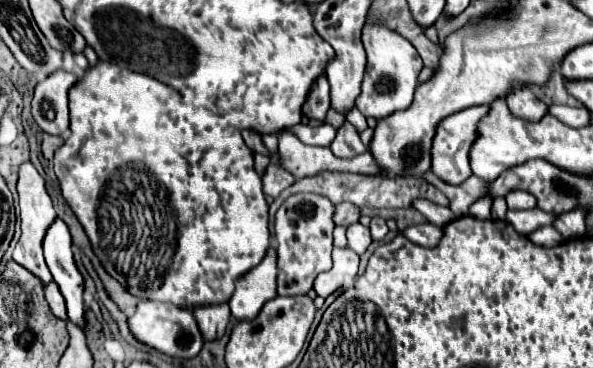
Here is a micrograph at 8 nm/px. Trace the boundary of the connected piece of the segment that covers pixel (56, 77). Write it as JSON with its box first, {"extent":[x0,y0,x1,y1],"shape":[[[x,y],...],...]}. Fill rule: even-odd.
{"extent":[31,70,75,136],"shape":[[[59,70],[35,86],[31,112],[43,132],[53,136],[65,136],[69,132],[67,90],[75,82],[75,74]]]}

